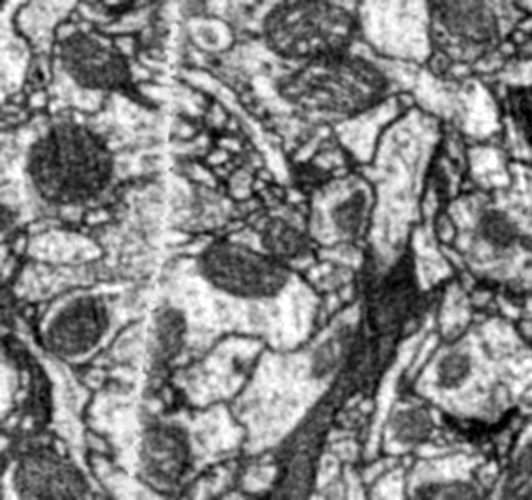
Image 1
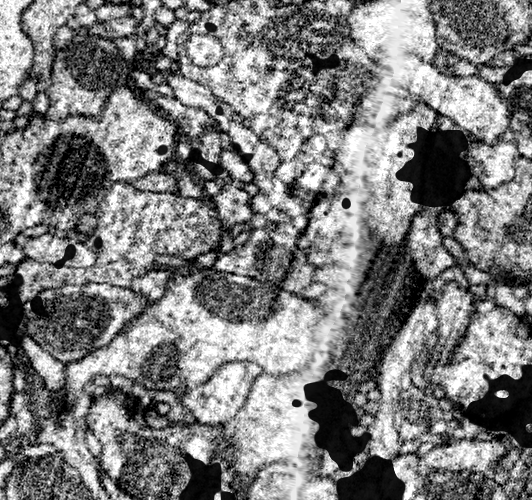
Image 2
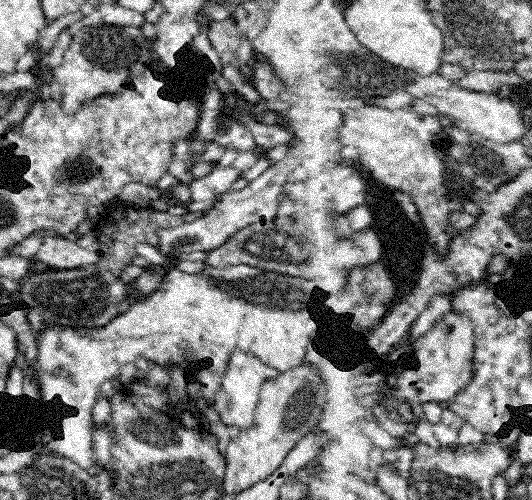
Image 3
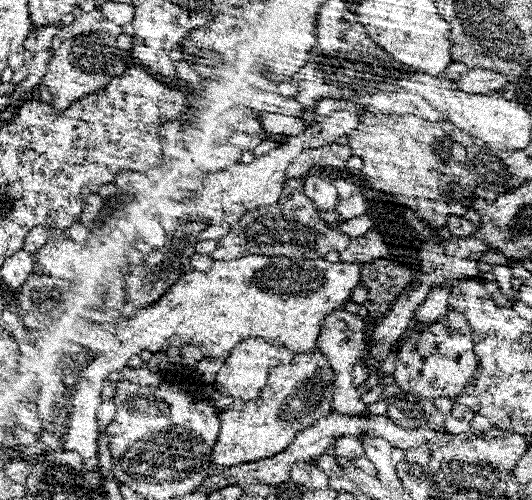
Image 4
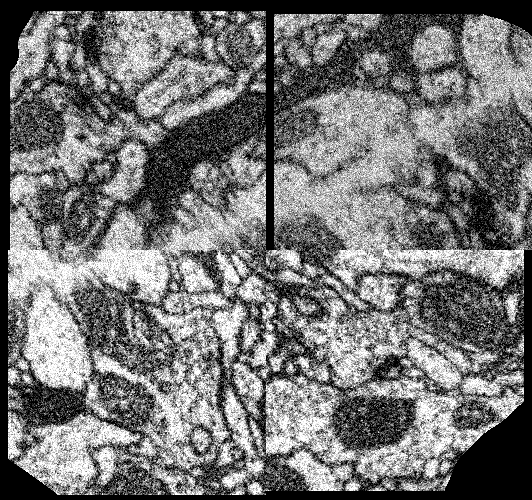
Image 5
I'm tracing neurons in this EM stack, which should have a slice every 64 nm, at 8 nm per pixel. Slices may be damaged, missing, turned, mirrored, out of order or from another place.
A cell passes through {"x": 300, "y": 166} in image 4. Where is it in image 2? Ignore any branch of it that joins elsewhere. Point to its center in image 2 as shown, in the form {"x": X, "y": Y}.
{"x": 317, "y": 179}

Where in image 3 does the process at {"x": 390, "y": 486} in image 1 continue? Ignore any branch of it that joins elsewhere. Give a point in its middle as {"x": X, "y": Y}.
{"x": 393, "y": 477}

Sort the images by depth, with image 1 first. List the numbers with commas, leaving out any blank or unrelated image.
1, 2, 5, 3, 4

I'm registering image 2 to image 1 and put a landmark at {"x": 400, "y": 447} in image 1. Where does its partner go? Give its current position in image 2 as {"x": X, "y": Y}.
{"x": 410, "y": 437}

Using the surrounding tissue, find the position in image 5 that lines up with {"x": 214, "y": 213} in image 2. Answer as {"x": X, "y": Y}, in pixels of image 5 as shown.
{"x": 280, "y": 305}

